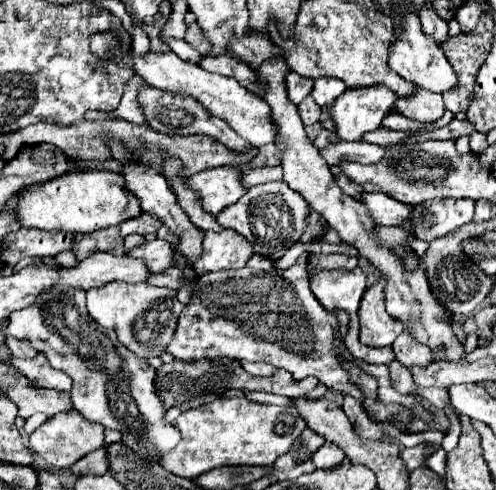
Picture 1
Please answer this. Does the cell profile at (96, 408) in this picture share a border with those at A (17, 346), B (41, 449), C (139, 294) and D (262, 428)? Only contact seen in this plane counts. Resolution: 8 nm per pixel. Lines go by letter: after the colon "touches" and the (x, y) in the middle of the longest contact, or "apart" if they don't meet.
A: touches (23, 339)
B: touches (88, 419)
C: touches (111, 329)
D: touches (176, 445)

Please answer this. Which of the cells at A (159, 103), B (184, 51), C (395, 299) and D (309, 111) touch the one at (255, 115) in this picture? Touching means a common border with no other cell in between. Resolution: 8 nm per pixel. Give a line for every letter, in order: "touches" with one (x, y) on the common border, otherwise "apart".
A: touches (204, 107)
B: touches (183, 59)
C: touches (270, 117)
D: apart

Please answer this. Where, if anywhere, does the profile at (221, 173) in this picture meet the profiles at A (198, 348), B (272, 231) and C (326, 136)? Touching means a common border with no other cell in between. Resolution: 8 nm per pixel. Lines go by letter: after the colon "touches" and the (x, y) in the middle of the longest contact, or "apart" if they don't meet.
A: apart
B: touches (231, 204)
C: apart

